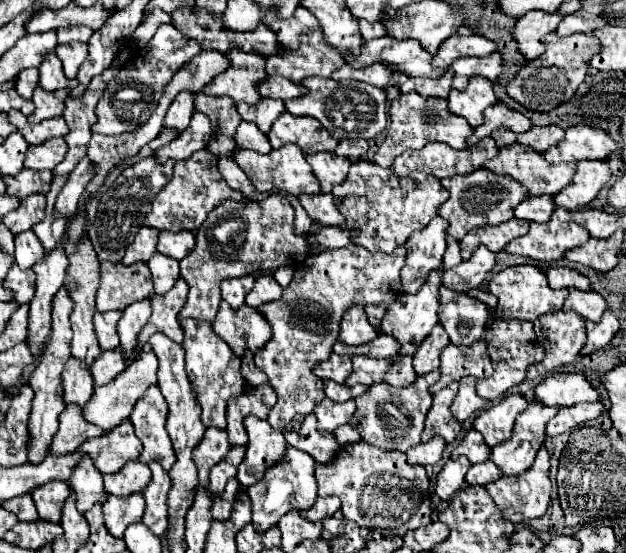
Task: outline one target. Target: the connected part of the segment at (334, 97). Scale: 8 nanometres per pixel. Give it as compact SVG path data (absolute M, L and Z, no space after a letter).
M306 77L302 85L308 87L308 95L298 101L286 101L286 111L294 115L316 117L328 133L338 139L374 139L386 127L386 91L362 81L334 81L324 77Z

